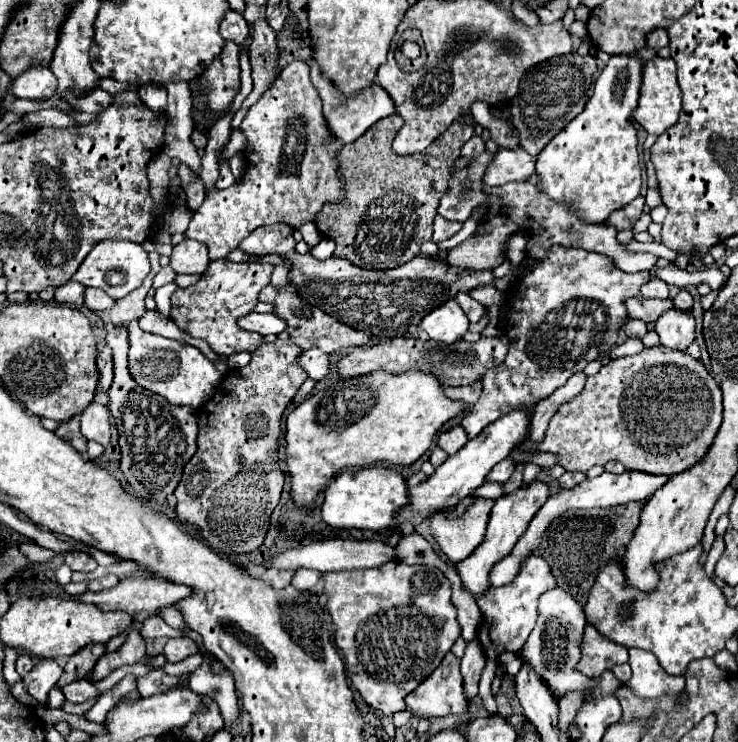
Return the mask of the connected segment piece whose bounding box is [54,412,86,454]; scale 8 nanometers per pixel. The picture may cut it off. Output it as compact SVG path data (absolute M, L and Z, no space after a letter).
M80 412L76 416L72 416L70 420L60 422L60 426L54 430L54 434L58 438L62 438L64 442L68 442L72 448L76 448L80 454L86 452L86 438L80 432Z

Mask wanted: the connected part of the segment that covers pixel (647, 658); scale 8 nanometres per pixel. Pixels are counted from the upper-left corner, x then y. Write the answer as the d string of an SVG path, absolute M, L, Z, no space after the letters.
M640 648L628 649L630 666L632 666L632 678L626 682L626 686L638 696L638 698L660 698L660 696L672 696L684 690L684 676L672 676L668 674L656 660L656 656L648 650Z

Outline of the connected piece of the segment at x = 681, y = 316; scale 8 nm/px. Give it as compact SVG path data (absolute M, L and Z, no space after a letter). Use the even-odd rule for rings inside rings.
M670 308L658 318L656 332L660 334L662 346L686 350L688 344L694 340L694 326L696 320L692 316L692 310L682 312L678 308Z

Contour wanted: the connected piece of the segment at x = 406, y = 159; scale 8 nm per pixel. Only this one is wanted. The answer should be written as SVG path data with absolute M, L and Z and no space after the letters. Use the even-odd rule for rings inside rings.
M386 116L368 128L358 140L346 144L338 154L338 176L342 182L344 198L340 202L328 202L316 214L316 228L320 234L336 242L334 256L344 258L364 270L388 270L402 266L420 254L420 246L432 238L432 222L438 214L440 198L450 188L450 176L454 176L456 160L460 158L460 148L474 136L474 128L468 124L452 124L426 152L414 156L394 156L392 140L400 128L400 116Z

